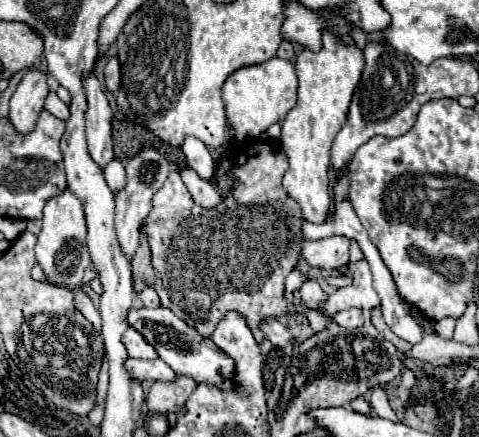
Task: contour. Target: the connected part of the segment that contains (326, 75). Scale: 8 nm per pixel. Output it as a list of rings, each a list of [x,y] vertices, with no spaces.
[[[322,30],[322,48],[312,52],[304,48],[296,60],[298,102],[282,120],[280,144],[288,156],[290,168],[284,174],[286,192],[300,204],[308,222],[322,224],[330,208],[328,194],[328,164],[330,146],[346,122],[348,106],[360,74],[364,70],[364,54],[356,44],[344,44],[332,30]]]

